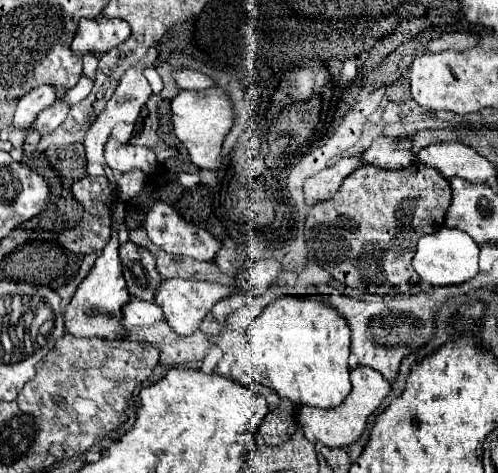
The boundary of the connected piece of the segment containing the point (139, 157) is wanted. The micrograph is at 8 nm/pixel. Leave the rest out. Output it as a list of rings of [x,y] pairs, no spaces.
[[[109,139],[105,145],[105,163],[113,169],[115,175],[121,175],[129,169],[143,169],[145,173],[153,173],[157,169],[157,161],[151,149],[119,143],[117,139]]]

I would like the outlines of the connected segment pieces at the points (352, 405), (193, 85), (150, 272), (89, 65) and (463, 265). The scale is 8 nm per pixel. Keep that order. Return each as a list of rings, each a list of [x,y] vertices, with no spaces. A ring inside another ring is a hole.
[[[353,367],[351,383],[353,383],[353,389],[339,407],[333,407],[333,409],[317,409],[317,407],[307,407],[307,405],[301,407],[299,425],[303,427],[303,433],[309,441],[313,443],[321,441],[327,447],[345,447],[345,445],[355,443],[365,429],[367,417],[381,405],[381,401],[387,397],[391,389],[391,383],[371,367]]]
[[[191,67],[173,69],[171,77],[175,79],[179,89],[207,89],[207,87],[215,87],[217,85],[213,77],[209,77],[209,75],[201,73],[201,71],[195,71]]]
[[[133,241],[119,245],[119,257],[129,295],[153,301],[153,293],[161,283],[161,277],[155,269],[155,257],[147,249],[135,245]]]
[[[85,53],[83,55],[83,73],[87,75],[87,77],[95,77],[95,69],[97,69],[97,57],[95,57],[95,53]]]
[[[441,227],[429,235],[423,235],[413,257],[413,269],[419,273],[421,281],[429,285],[459,285],[473,279],[479,273],[479,247],[477,243],[461,231]]]

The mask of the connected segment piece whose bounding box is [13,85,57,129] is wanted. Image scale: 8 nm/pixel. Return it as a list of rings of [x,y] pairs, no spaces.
[[[41,85],[35,87],[33,91],[29,91],[27,95],[23,95],[17,103],[15,109],[15,117],[13,117],[13,125],[21,127],[21,129],[29,129],[33,125],[33,121],[37,119],[37,115],[51,105],[53,97],[57,97],[57,89],[53,85]]]

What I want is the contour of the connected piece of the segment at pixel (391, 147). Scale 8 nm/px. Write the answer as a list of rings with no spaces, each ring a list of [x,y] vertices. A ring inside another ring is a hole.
[[[377,137],[371,147],[363,153],[363,163],[371,163],[385,169],[408,167],[417,161],[416,155],[410,151],[407,137],[396,140],[393,137]]]

